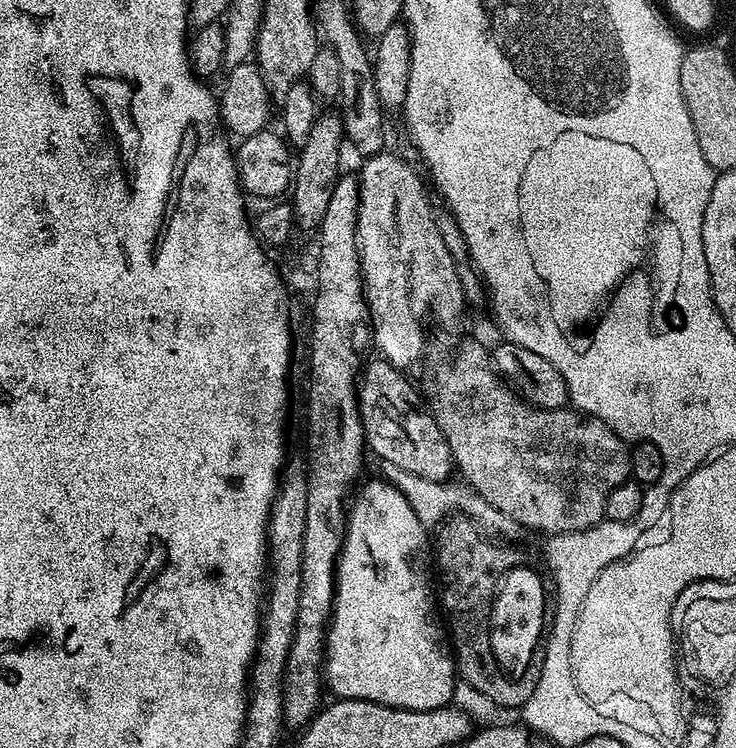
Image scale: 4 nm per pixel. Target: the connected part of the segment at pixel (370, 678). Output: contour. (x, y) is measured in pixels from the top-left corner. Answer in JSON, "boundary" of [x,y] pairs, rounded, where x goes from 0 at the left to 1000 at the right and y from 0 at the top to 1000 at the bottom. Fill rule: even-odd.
{"boundary":[[[496,640],[482,654],[476,668],[476,678],[470,684],[473,695],[473,711],[466,713],[462,729],[462,747],[457,750],[457,806],[451,809],[451,826],[446,830],[443,846],[443,876],[438,894],[439,908],[451,918],[451,930],[470,936],[507,936],[511,941],[523,941],[531,947],[550,947],[552,949],[573,949],[583,952],[591,947],[602,947],[614,934],[614,924],[622,908],[622,894],[617,886],[617,877],[607,866],[603,868],[602,856],[606,850],[592,836],[592,824],[587,820],[587,802],[590,807],[590,791],[582,787],[582,765],[576,761],[576,753],[584,749],[584,717],[580,717],[579,702],[563,687],[557,671],[526,640]]]}

